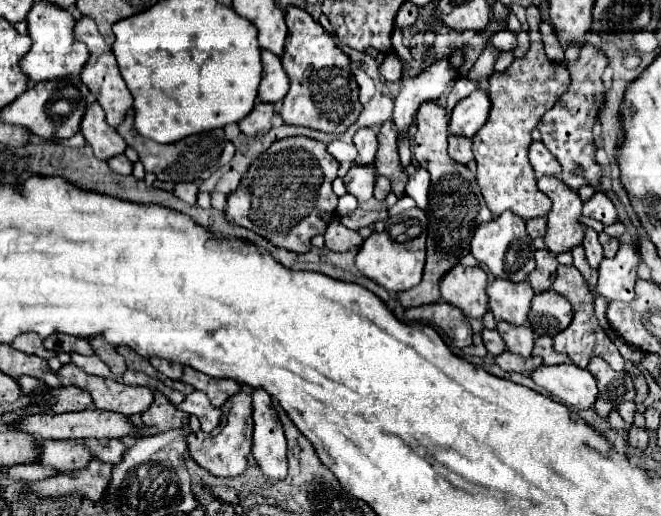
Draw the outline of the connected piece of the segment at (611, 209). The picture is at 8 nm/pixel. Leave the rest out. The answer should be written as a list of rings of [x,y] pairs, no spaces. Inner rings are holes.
[[[595,192],[587,202],[583,202],[583,216],[595,218],[595,220],[599,220],[603,224],[617,222],[615,206],[603,192]]]

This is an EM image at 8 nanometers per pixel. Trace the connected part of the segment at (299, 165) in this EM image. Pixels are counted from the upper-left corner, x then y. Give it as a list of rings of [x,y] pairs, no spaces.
[[[291,136],[277,140],[251,164],[239,188],[227,194],[225,216],[231,224],[267,238],[273,246],[307,252],[311,248],[309,240],[323,234],[327,226],[319,214],[323,210],[335,210],[337,196],[331,184],[337,178],[337,166],[337,160],[327,152],[325,144],[313,138]]]

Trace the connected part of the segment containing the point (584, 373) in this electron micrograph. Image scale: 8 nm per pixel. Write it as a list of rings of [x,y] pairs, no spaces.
[[[575,364],[541,366],[529,376],[537,386],[545,388],[549,394],[559,398],[567,406],[587,410],[595,404],[597,382],[589,370],[577,368]]]

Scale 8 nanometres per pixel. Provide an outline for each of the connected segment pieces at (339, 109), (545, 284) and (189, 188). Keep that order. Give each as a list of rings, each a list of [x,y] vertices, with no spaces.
[[[289,6],[285,10],[285,20],[289,36],[281,60],[291,80],[291,88],[283,98],[281,108],[283,122],[343,134],[361,112],[361,104],[357,100],[357,82],[355,78],[351,78],[353,74],[349,56],[333,42],[329,32],[311,18],[307,10]]]
[[[537,250],[535,252],[535,260],[537,260],[537,268],[529,274],[529,284],[533,288],[533,292],[545,292],[551,288],[553,280],[555,280],[555,270],[557,270],[557,260],[555,254],[551,256],[549,250]]]
[[[183,182],[183,184],[177,184],[175,190],[173,190],[173,194],[175,194],[179,200],[187,202],[187,204],[195,204],[198,192],[199,188],[195,182]]]

